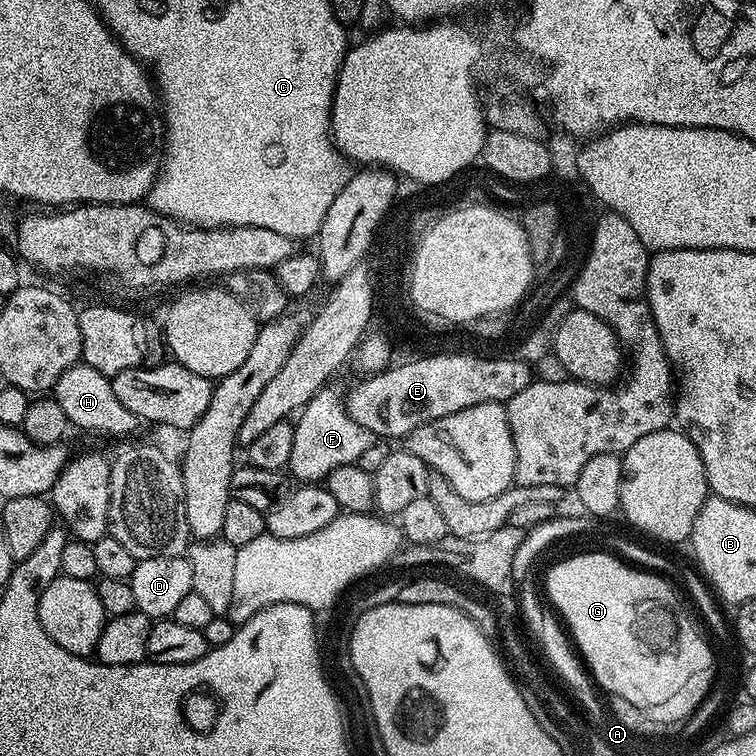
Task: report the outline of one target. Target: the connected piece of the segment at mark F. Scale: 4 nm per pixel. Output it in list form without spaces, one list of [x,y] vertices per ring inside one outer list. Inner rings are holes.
[[[326,386],[298,413],[294,424],[294,447],[290,449],[287,471],[293,472],[300,482],[323,481],[330,470],[360,461],[373,442],[372,432],[358,426],[358,422],[350,418],[345,397],[339,396],[332,386]]]

